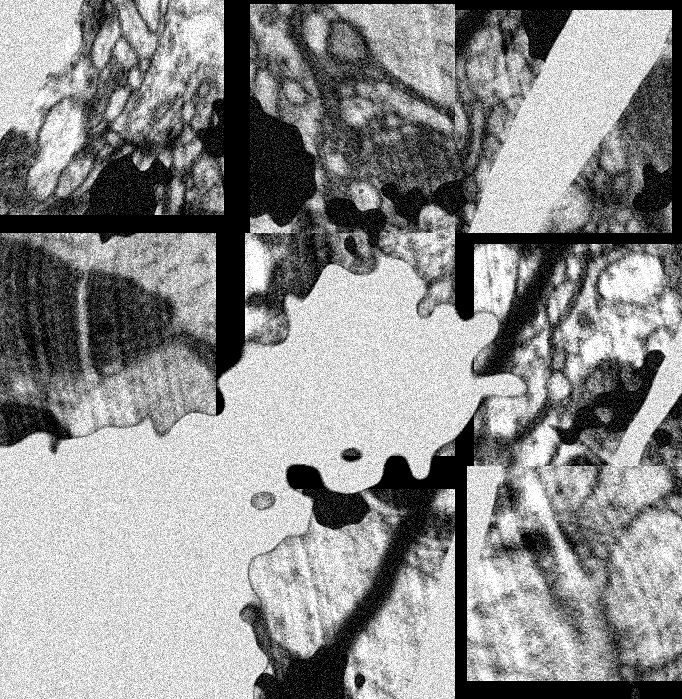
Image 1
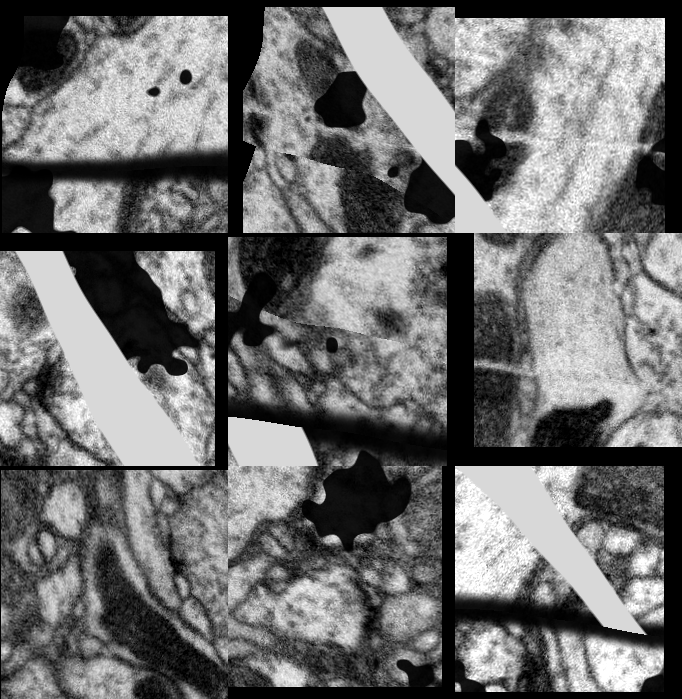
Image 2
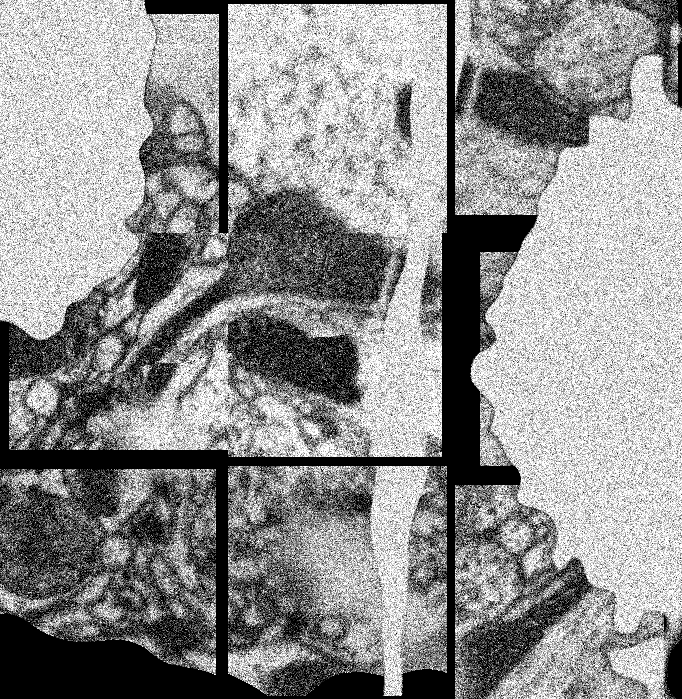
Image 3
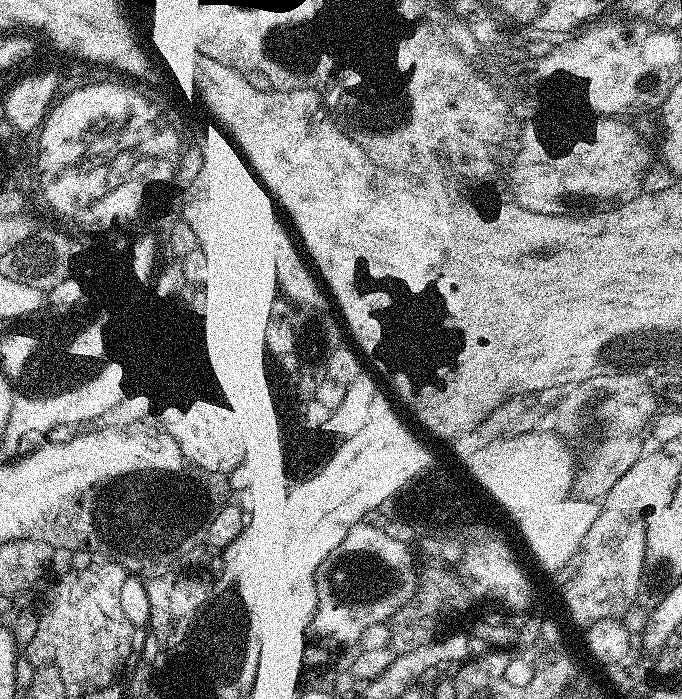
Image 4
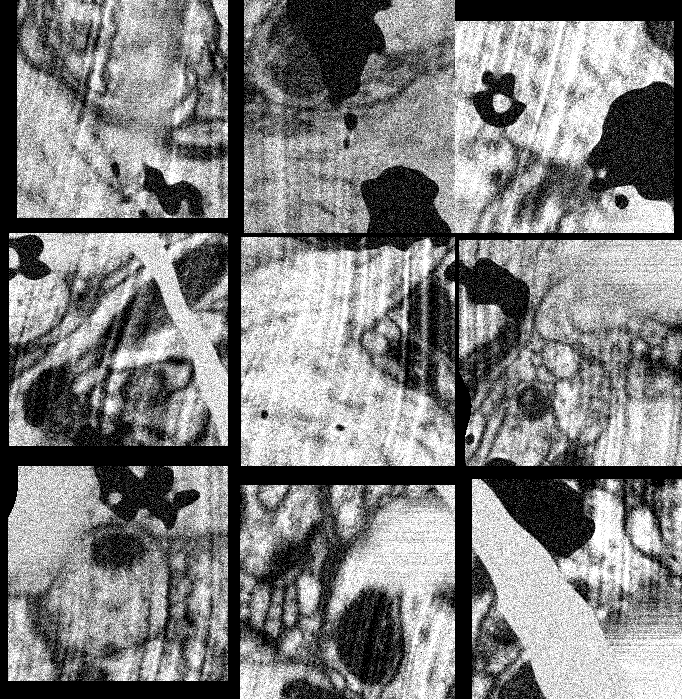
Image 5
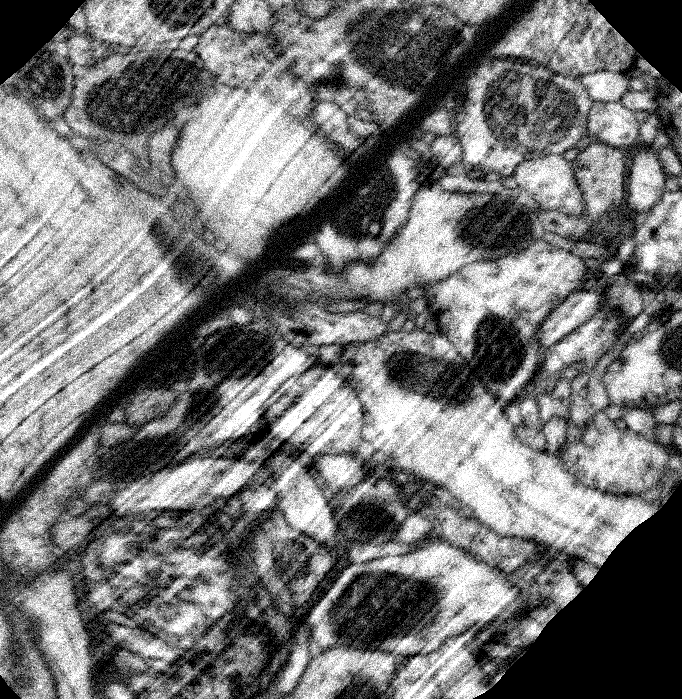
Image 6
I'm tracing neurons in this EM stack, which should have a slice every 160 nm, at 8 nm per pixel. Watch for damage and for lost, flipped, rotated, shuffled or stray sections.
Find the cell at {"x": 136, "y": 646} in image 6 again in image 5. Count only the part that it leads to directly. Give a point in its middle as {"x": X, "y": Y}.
{"x": 176, "y": 87}

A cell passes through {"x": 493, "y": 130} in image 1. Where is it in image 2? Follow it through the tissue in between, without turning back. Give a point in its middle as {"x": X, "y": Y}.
{"x": 638, "y": 597}

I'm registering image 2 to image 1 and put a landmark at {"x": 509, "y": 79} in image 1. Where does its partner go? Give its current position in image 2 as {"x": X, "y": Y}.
{"x": 622, "y": 576}

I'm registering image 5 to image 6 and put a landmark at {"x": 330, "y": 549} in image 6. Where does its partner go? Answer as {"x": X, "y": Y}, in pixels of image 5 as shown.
{"x": 163, "y": 343}

